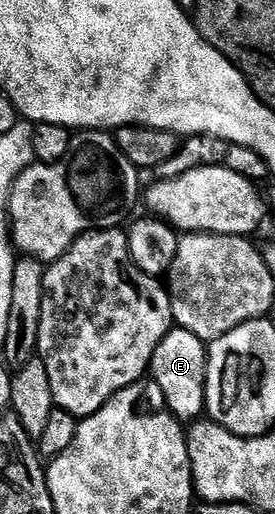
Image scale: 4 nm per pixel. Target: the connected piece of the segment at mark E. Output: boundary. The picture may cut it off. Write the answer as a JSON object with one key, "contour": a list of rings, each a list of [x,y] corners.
{"contour":[[[174,326],[172,331],[159,341],[159,345],[153,354],[151,379],[157,382],[161,395],[165,398],[168,414],[174,419],[182,421],[197,421],[206,414],[205,409],[205,378],[207,377],[207,365],[209,353],[206,340],[195,337],[187,329]]]}

